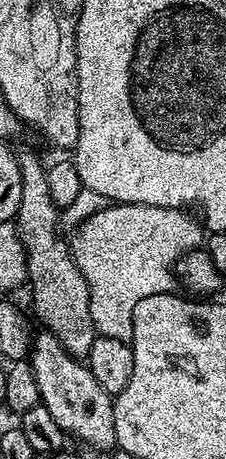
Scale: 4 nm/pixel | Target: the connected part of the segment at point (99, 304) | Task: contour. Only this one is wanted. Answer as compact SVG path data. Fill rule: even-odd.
M83 187L75 198L75 202L64 207L61 220L66 227L67 225L77 226L82 223L74 236L70 237L69 245L71 248L71 255L74 256L78 270L85 276L86 283L89 284L89 312L93 312L93 324L95 325L96 335L105 338L112 338L113 340L121 340L122 342L130 342L131 337L133 336L133 310L137 308L137 304L141 304L141 300L145 300L145 296L169 294L176 289L175 286L177 286L177 267L179 265L179 260L186 256L189 251L200 249L205 242L204 227L200 225L198 221L195 223L193 219L185 214L188 213L185 213L182 209L174 206L146 206L145 204L133 204L132 202L109 204L107 198L101 196L100 193L93 192L92 189L85 189Z

